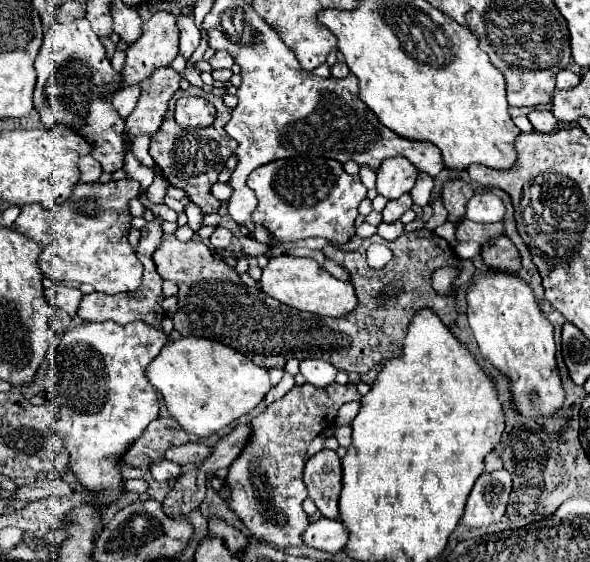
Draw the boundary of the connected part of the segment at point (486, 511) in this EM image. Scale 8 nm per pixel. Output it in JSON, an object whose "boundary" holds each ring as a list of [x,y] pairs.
{"boundary":[[[506,470],[484,472],[468,498],[462,524],[466,526],[490,526],[498,522],[508,506],[508,498],[512,492],[512,476]]]}

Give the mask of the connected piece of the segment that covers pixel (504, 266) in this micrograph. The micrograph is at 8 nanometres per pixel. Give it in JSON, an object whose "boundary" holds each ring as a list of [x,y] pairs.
{"boundary":[[[502,236],[496,244],[484,244],[480,256],[484,266],[492,270],[496,268],[498,272],[506,272],[506,274],[518,274],[522,270],[520,252],[506,236]]]}

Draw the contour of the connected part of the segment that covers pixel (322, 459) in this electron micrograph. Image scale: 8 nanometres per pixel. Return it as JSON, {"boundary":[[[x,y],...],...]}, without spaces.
{"boundary":[[[320,450],[306,460],[304,484],[324,518],[338,518],[338,496],[342,488],[342,464],[334,450]]]}

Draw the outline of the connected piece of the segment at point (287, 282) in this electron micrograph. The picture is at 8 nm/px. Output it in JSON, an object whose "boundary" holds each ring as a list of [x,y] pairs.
{"boundary":[[[288,254],[270,258],[268,266],[262,270],[260,288],[268,296],[272,296],[292,308],[320,314],[320,316],[344,316],[358,306],[358,298],[356,298],[352,282],[334,278],[328,270],[324,270],[312,258],[298,258],[298,256],[288,256]]]}

